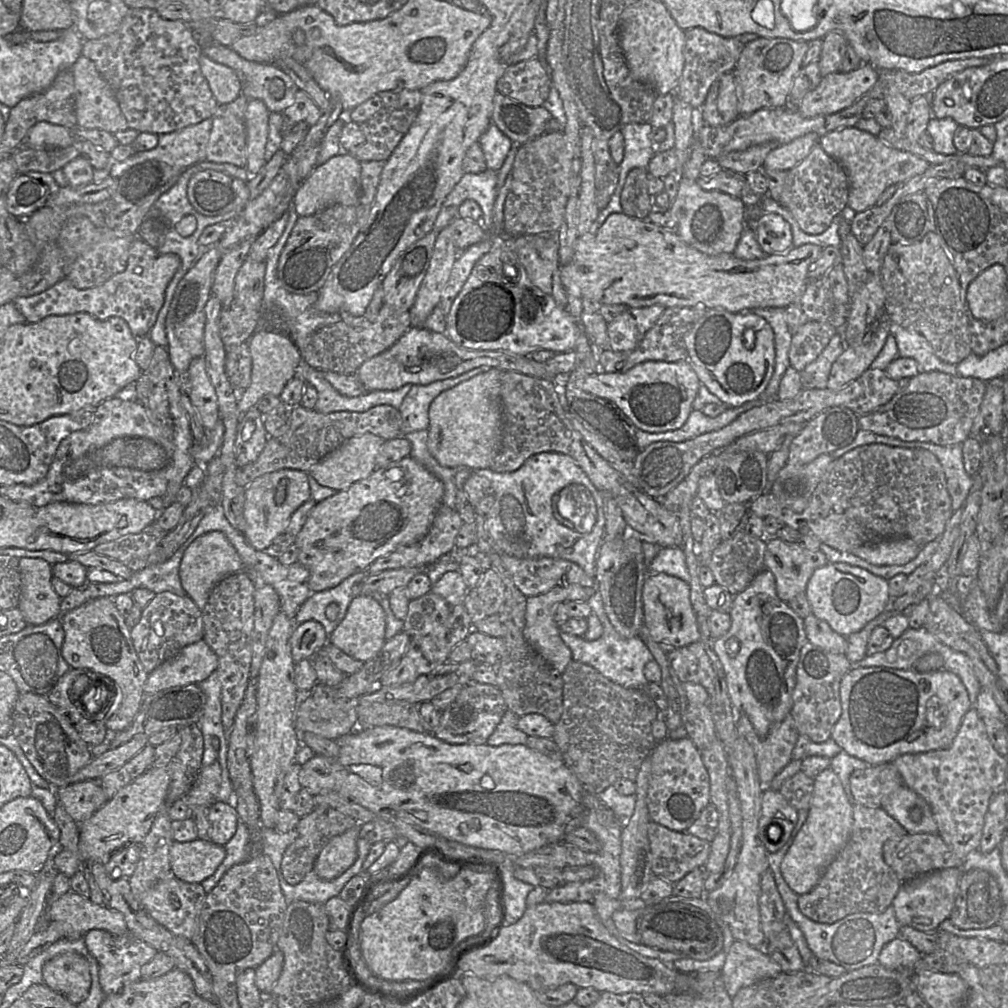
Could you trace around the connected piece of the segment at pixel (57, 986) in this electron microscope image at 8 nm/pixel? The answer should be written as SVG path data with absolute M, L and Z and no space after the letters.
M74 952L59 954L42 968L44 983L63 994L70 1002L79 1004L89 995L91 974L88 960Z

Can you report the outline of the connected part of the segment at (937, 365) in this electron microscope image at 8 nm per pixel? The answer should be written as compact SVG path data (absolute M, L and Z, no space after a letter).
M891 322L889 334L896 340L899 356L914 359L918 364L919 372L939 371L959 376L956 365L940 360L920 333Z

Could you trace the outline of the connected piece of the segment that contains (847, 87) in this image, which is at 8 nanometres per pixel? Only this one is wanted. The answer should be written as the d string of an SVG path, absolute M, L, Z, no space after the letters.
M861 64L851 72L823 76L818 86L802 99L798 112L803 117L815 117L848 108L876 84L878 73L873 66Z

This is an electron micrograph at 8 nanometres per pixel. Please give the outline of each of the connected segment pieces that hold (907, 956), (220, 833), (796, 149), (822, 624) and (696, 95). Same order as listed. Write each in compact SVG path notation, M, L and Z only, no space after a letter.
M900 936L883 946L878 957L878 964L889 970L908 972L913 976L913 968L921 957L921 953Z
M216 801L207 809L209 821L208 840L226 845L236 832L240 821L237 810L229 803Z
M810 132L787 144L777 146L765 158L762 169L784 171L792 169L808 156L819 139L818 134Z
M812 613L804 621L806 638L813 645L835 654L845 654L848 648L847 637L835 632L827 622Z
M694 27L684 31L684 68L678 87L673 94L690 104L695 110L699 110L704 104L709 89L716 79L734 70L744 44L738 38L722 37L704 28Z

